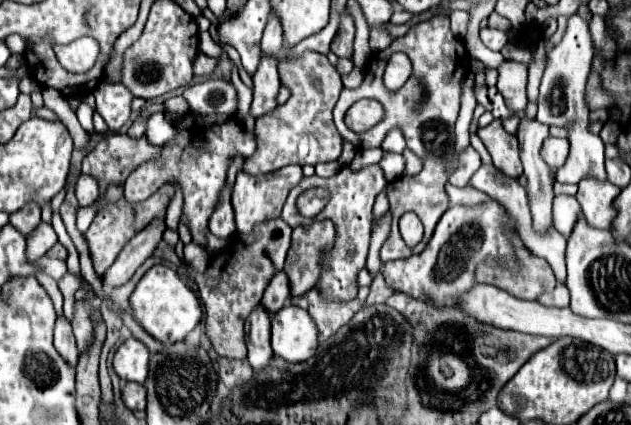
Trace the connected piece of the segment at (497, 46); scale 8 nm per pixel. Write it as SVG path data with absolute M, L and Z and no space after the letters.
M483 27L481 29L481 41L485 47L489 47L491 51L501 51L505 45L507 45L507 33L499 31L499 29L489 29L489 27Z

